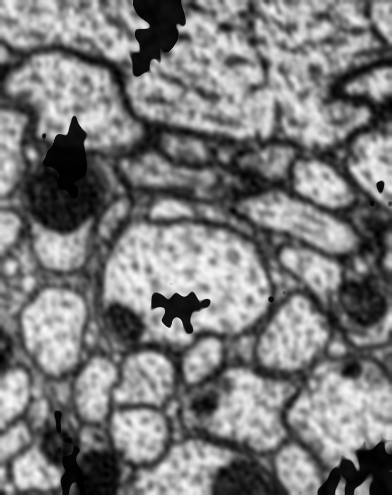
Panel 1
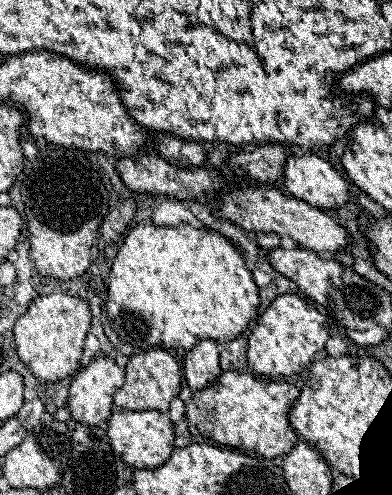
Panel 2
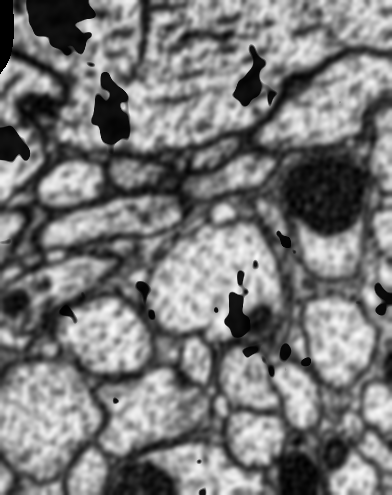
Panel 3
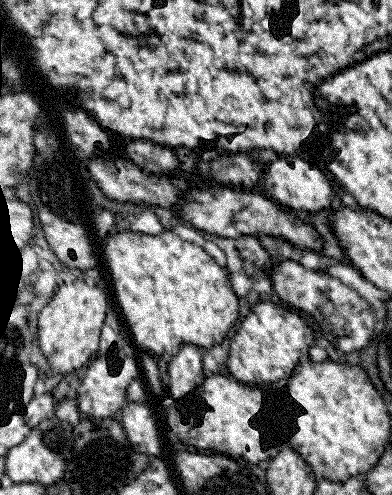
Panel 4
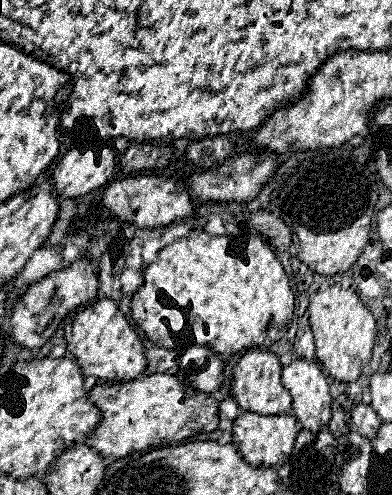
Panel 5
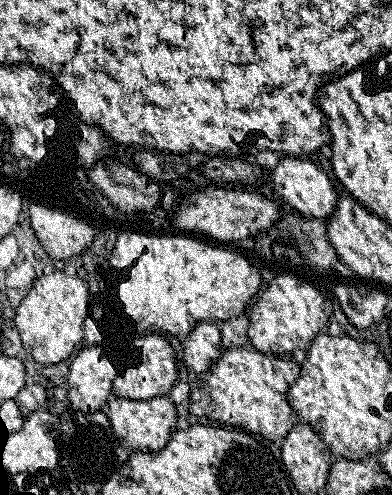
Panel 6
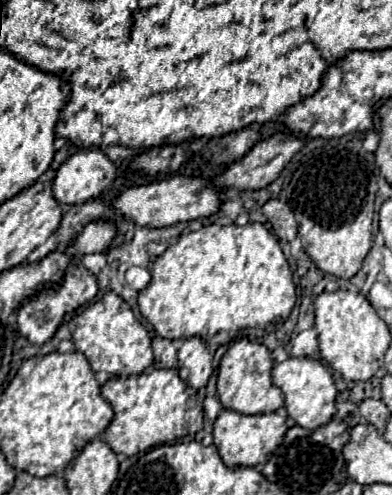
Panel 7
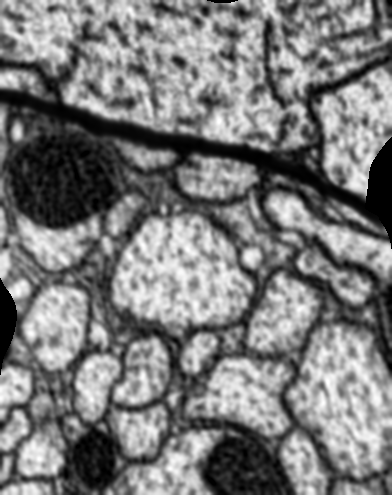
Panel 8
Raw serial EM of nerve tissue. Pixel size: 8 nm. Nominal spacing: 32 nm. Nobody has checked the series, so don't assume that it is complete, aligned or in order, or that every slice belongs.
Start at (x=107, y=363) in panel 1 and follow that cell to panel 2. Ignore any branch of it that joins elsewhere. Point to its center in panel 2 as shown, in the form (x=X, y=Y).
(x=90, y=396)

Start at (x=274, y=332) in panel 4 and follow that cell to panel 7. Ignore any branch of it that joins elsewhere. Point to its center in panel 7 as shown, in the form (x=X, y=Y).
(x=108, y=334)

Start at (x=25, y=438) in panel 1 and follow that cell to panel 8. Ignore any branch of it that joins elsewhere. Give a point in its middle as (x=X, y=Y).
(x=19, y=428)

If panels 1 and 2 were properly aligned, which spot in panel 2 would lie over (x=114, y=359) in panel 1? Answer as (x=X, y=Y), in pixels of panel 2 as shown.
(x=120, y=362)

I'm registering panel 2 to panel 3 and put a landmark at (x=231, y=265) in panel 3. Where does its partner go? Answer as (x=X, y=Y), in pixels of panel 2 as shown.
(x=159, y=270)

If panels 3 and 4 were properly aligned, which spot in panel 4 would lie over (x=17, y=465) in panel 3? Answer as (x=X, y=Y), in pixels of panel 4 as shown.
(x=367, y=466)

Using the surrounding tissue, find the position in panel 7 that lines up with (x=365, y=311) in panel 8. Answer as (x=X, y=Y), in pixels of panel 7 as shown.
(x=29, y=347)

